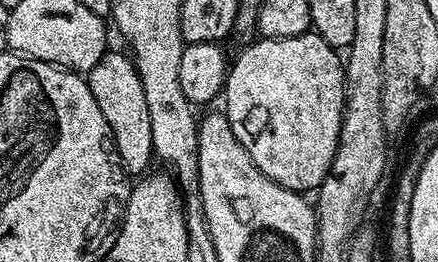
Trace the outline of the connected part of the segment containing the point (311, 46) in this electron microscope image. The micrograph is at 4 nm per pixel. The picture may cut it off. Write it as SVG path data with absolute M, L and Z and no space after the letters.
M313 31L292 38L280 38L279 40L258 38L255 41L255 44L248 45L235 60L233 57L226 73L226 86L224 89L226 105L224 105L224 111L228 122L232 126L232 134L242 143L244 150L248 150L252 162L256 162L259 170L268 178L272 178L272 182L276 182L285 188L291 188L293 192L313 193L322 185L324 178L329 174L334 155L338 149L338 135L342 129L342 110L346 103L346 69L343 57L328 42L324 42L324 38L320 38Z

